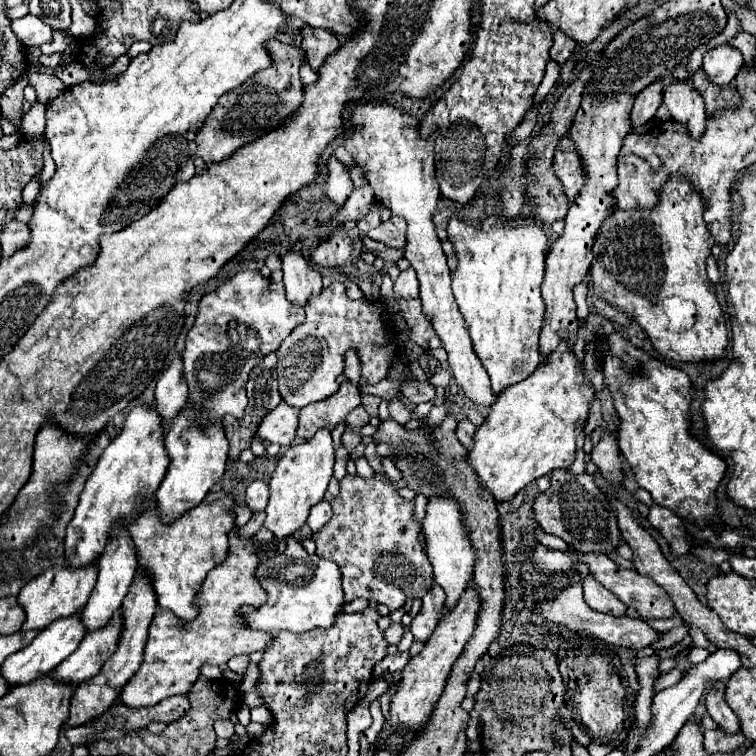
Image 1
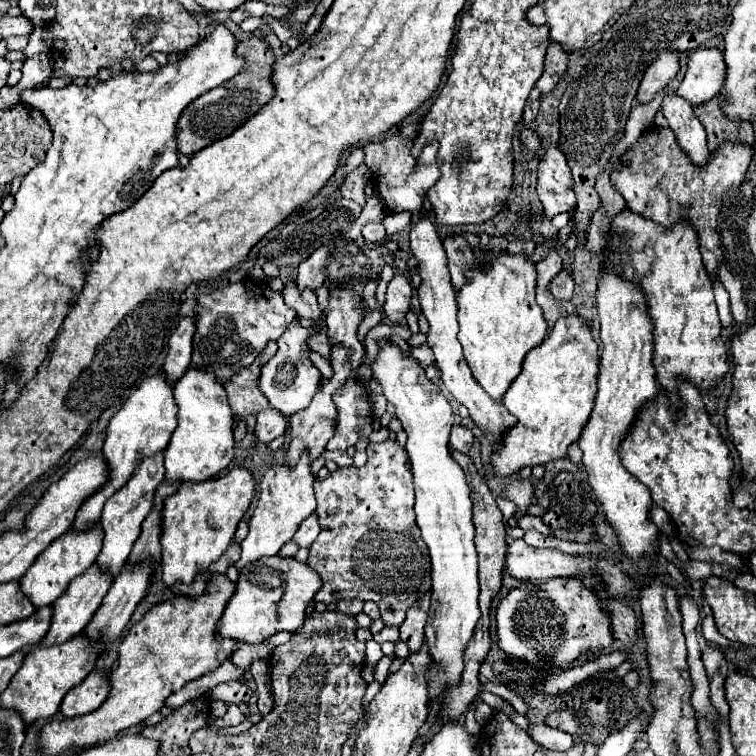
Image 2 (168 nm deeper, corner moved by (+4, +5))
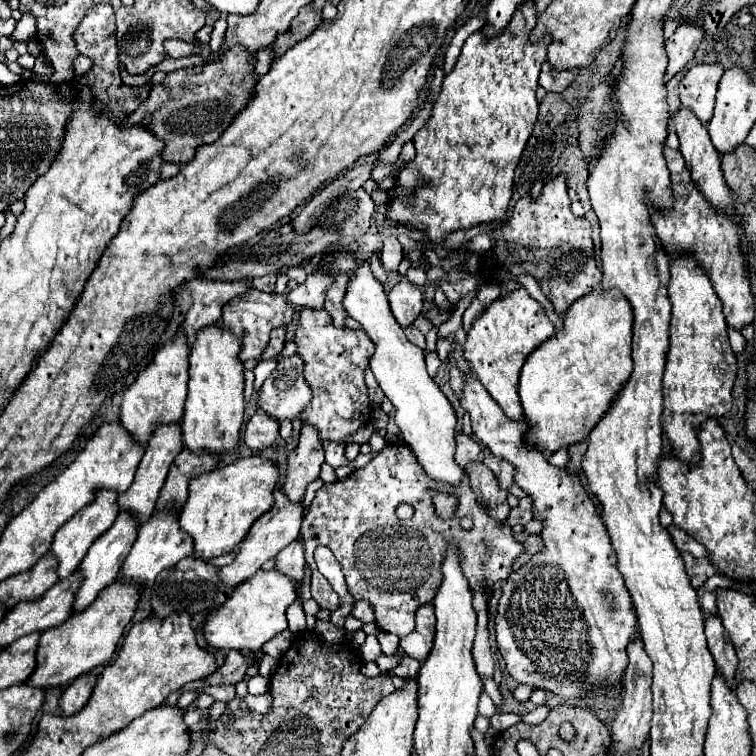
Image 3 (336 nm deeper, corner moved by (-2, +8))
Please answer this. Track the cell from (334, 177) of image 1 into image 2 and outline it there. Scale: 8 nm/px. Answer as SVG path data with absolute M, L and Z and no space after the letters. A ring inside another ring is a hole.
M352 147L350 149L350 153L346 162L343 166L343 169L346 173L350 173L353 171L357 166L364 162L365 155L361 148L359 147Z

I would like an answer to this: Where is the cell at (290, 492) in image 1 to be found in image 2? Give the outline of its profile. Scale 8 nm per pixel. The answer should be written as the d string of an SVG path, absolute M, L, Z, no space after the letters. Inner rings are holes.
M308 453L300 457L296 467L286 467L286 465L276 465L266 471L262 483L260 483L260 499L258 505L250 517L250 531L248 537L242 541L242 553L240 559L234 563L234 567L240 571L244 565L254 563L262 557L278 555L284 543L288 543L294 533L298 531L300 523L312 515L316 509L316 499L314 499L314 477L310 471L310 459Z

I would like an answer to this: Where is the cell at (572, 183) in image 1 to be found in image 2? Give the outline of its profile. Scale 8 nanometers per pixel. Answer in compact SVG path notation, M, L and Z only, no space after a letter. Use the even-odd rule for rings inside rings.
M548 147L542 163L538 165L538 197L544 207L544 215L552 219L558 213L572 211L576 197L572 191L572 175L566 165L566 157L560 149Z

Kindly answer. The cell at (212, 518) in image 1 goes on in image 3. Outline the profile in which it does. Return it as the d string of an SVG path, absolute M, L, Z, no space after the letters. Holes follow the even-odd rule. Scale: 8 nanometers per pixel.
M260 456L240 458L220 470L190 480L190 498L180 512L180 528L194 540L194 560L210 560L228 554L244 540L252 522L274 504L272 490L278 482L276 466Z

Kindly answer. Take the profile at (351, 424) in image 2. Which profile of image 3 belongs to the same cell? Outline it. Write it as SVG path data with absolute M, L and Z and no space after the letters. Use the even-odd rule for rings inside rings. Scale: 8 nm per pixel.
M302 308L300 322L294 332L298 354L304 360L304 376L314 392L312 402L302 412L302 422L318 428L322 440L344 444L344 438L352 436L360 426L370 422L370 398L364 384L364 368L374 354L374 344L362 330L334 328L330 314L322 310Z

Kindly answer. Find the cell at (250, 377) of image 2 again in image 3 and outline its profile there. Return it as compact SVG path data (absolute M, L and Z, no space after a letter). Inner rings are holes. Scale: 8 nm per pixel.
M274 328L262 358L270 358L270 356L276 356L276 354L282 352L282 348L284 348L284 334L286 334L286 328Z

